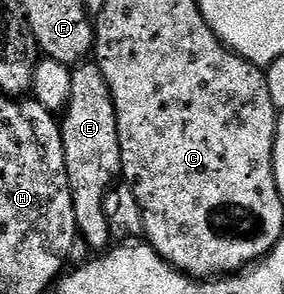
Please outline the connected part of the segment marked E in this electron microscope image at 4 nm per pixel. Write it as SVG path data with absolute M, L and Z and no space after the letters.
M81 63L72 69L68 106L62 110L60 134L66 155L66 171L70 179L70 191L74 199L76 232L79 236L84 237L92 251L107 250L112 236L110 235L110 227L106 223L104 200L108 190L117 184L118 178L121 176L122 151L118 143L118 119L114 111L114 99L110 95L110 87L106 83L102 71L95 63Z

